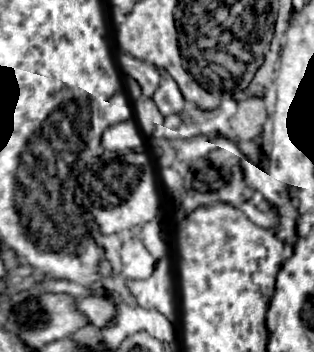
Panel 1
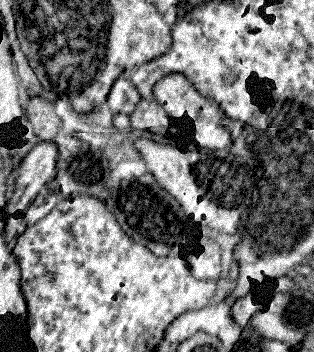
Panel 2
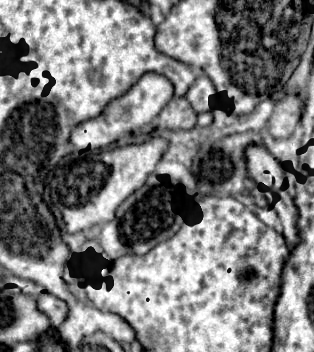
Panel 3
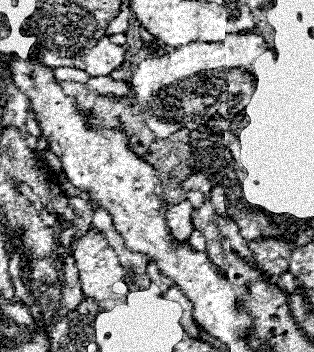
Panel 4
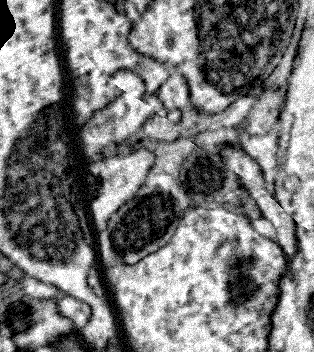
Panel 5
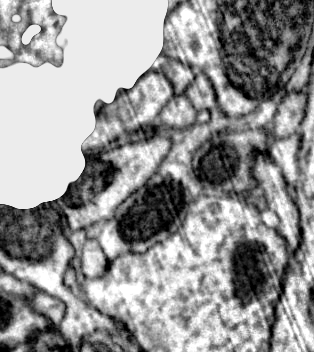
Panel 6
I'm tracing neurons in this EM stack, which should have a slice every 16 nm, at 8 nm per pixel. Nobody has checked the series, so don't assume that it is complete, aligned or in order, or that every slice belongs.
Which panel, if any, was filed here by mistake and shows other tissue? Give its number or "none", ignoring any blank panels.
4

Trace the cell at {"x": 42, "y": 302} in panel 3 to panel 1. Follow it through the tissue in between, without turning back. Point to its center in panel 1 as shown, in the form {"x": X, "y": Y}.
{"x": 100, "y": 310}

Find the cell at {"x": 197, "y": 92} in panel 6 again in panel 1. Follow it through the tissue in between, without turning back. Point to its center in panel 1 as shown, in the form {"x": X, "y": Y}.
{"x": 170, "y": 99}

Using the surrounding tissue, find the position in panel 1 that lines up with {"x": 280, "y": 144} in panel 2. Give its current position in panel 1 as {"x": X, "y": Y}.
{"x": 56, "y": 144}

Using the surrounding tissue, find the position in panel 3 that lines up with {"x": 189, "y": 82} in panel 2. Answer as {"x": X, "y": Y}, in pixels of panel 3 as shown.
{"x": 137, "y": 82}

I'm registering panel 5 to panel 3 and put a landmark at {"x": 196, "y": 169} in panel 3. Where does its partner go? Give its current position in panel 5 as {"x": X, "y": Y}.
{"x": 184, "y": 180}

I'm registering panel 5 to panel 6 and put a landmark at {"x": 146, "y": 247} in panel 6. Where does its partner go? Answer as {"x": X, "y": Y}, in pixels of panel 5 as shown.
{"x": 138, "y": 257}

